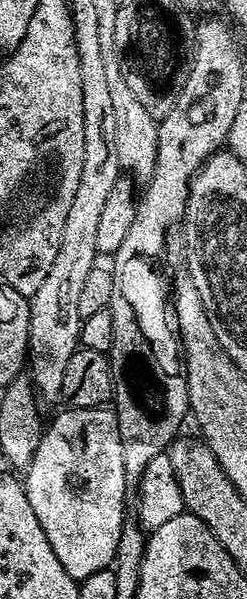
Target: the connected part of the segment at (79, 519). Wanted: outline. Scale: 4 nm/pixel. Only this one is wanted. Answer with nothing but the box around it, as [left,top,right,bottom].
[23,408,126,579]

